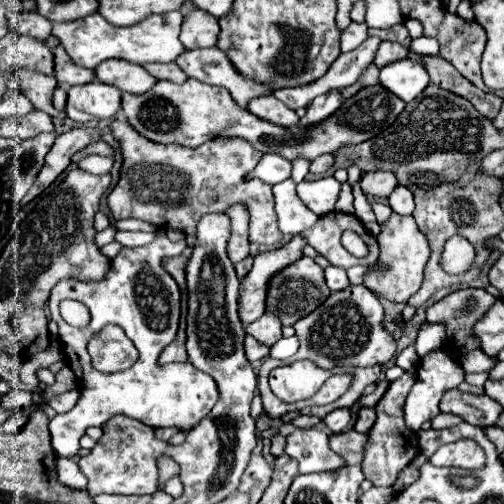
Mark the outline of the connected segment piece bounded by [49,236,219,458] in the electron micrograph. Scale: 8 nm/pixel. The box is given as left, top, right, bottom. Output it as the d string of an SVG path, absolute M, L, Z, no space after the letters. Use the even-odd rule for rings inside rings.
M159 236L155 242L139 248L121 248L121 252L111 260L111 270L107 272L105 280L95 284L85 284L77 280L61 280L51 296L49 296L49 312L51 320L59 324L59 338L63 340L63 352L67 364L71 366L73 374L77 376L77 386L81 396L77 404L67 414L57 414L51 424L51 438L53 450L57 456L77 456L81 449L80 438L91 426L105 424L111 416L123 414L135 418L151 428L177 428L177 430L191 430L211 408L215 400L219 400L219 388L215 380L205 372L185 364L167 364L159 366L159 354L175 338L181 314L181 294L175 280L163 270L161 258L163 256L179 256L187 248L187 240L171 242L167 236ZM71 298L83 302L91 312L91 322L87 328L79 330L69 326L59 314L59 302ZM107 324L121 326L135 348L139 350L139 360L125 372L117 374L103 374L95 372L87 354L87 342L95 332L103 330Z

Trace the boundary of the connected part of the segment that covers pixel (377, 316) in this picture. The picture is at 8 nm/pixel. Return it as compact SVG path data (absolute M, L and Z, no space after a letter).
M363 284L331 292L331 296L323 302L323 306L315 308L315 312L307 314L303 320L297 320L293 324L295 336L299 338L299 350L291 360L287 360L287 363L307 358L327 370L335 366L353 366L353 368L373 366L373 364L385 366L395 356L397 342L385 330L383 318L385 312L377 294Z

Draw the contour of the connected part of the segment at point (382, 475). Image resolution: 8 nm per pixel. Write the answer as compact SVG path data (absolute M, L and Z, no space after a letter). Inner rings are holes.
M409 370L401 378L389 384L387 392L375 406L377 420L373 428L367 432L369 440L367 440L367 448L365 448L363 462L361 462L361 470L373 486L393 486L393 482L397 480L397 474L419 454L417 436L411 434L403 422L403 404L413 384L415 384L415 370Z

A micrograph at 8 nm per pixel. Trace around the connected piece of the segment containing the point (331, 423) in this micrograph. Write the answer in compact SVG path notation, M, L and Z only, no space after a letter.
M333 410L323 418L323 424L329 428L329 432L337 434L349 426L349 420L351 420L349 410Z

